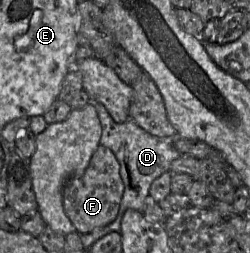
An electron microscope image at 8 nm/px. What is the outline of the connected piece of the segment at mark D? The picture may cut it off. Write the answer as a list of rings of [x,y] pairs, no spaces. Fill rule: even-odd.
[[[92,99],[88,103],[96,109],[101,123],[100,144],[108,147],[120,164],[120,176],[124,184],[124,193],[119,213],[124,213],[127,209],[143,212],[144,200],[149,195],[151,183],[161,174],[169,172],[171,163],[178,159],[181,154],[173,146],[173,139],[153,136],[138,126],[132,119],[124,123],[116,123],[102,104]]]

